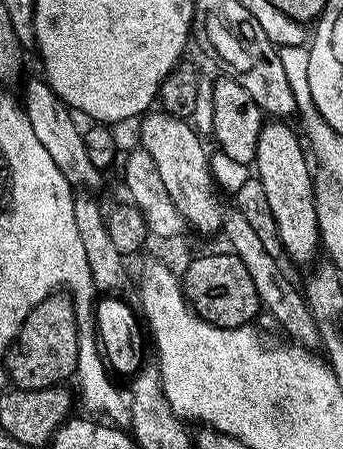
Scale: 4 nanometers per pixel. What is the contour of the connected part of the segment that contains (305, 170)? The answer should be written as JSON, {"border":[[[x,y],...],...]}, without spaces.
{"border":[[[279,118],[264,123],[261,134],[257,138],[253,172],[259,178],[262,189],[265,190],[266,201],[269,202],[270,213],[273,214],[273,221],[276,223],[280,238],[280,246],[286,258],[288,256],[295,264],[310,265],[316,259],[315,251],[318,253],[321,248],[315,209],[313,168],[309,163],[309,156],[300,133],[296,129],[295,133],[287,124],[290,123]]]}

